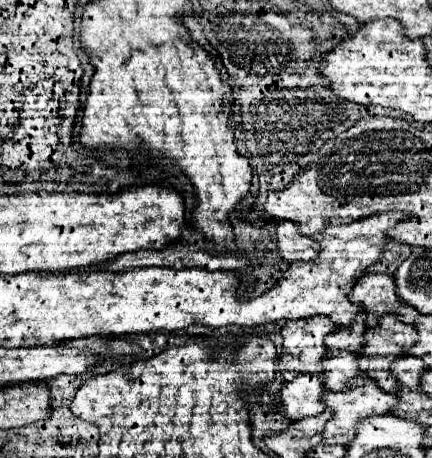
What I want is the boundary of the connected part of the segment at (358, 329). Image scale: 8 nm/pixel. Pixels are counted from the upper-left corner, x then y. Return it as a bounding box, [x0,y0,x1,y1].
[327,313,367,353]

